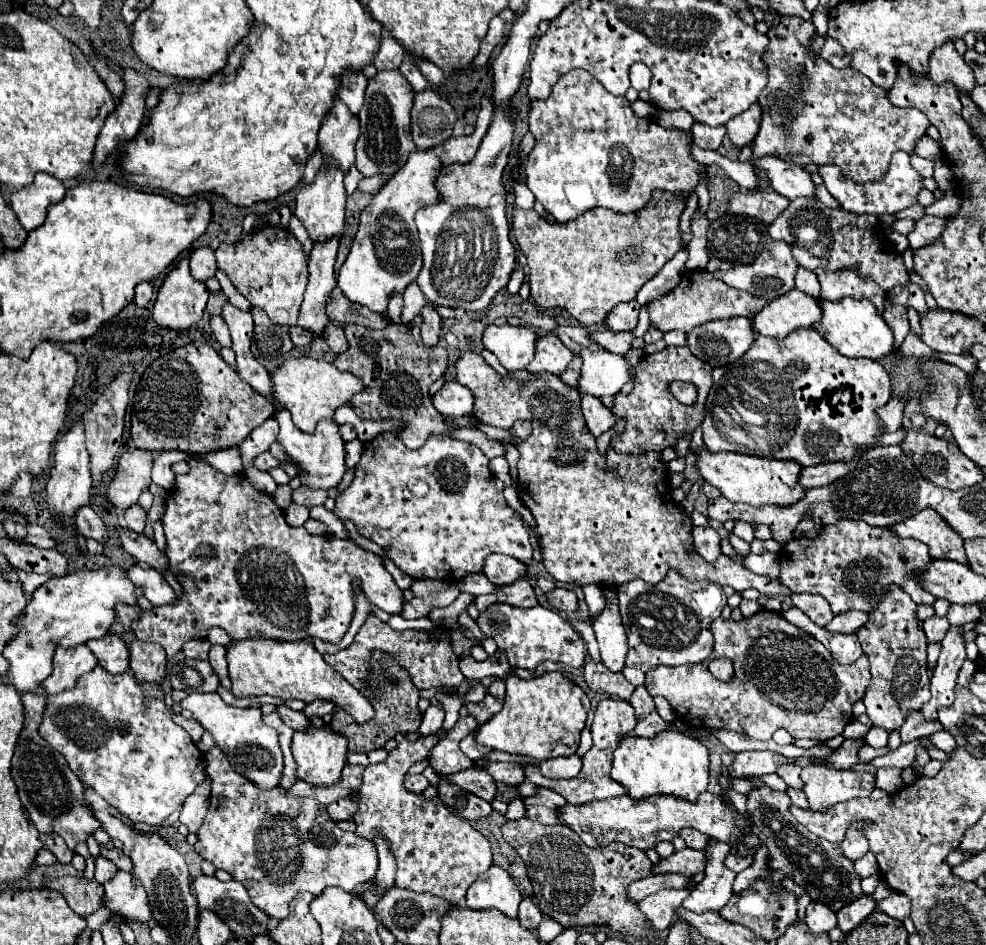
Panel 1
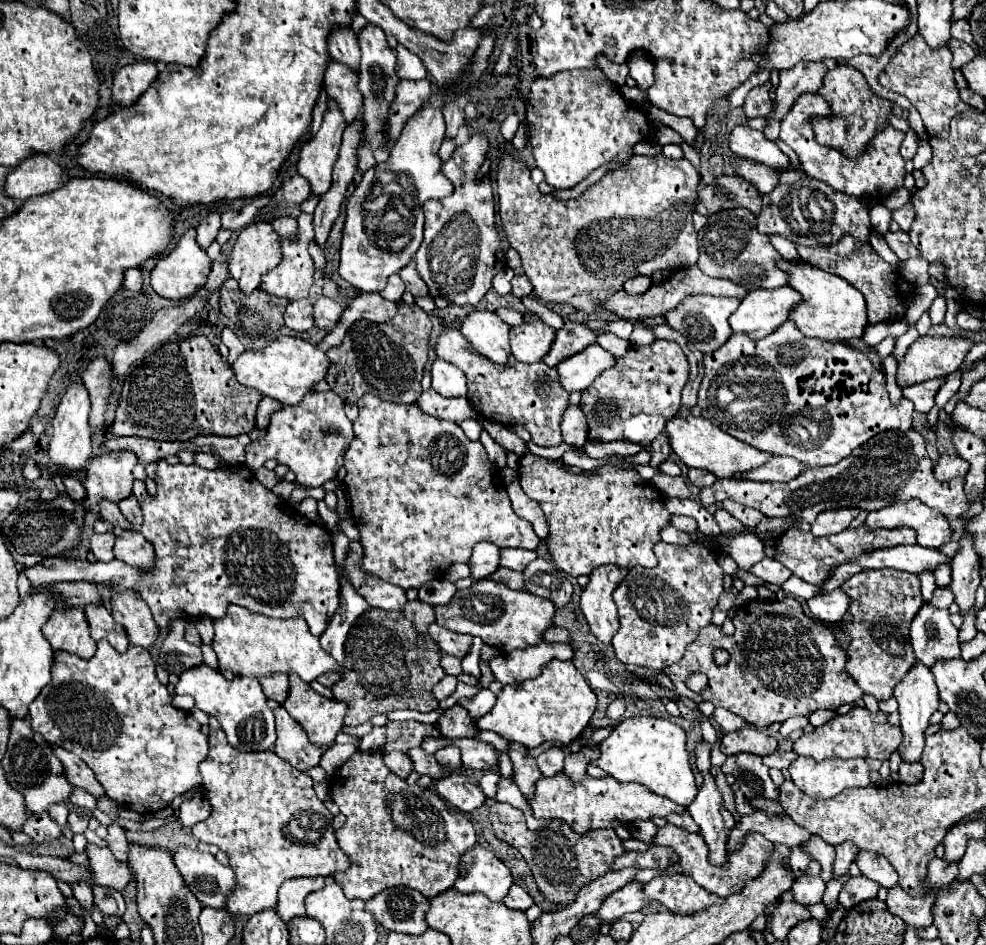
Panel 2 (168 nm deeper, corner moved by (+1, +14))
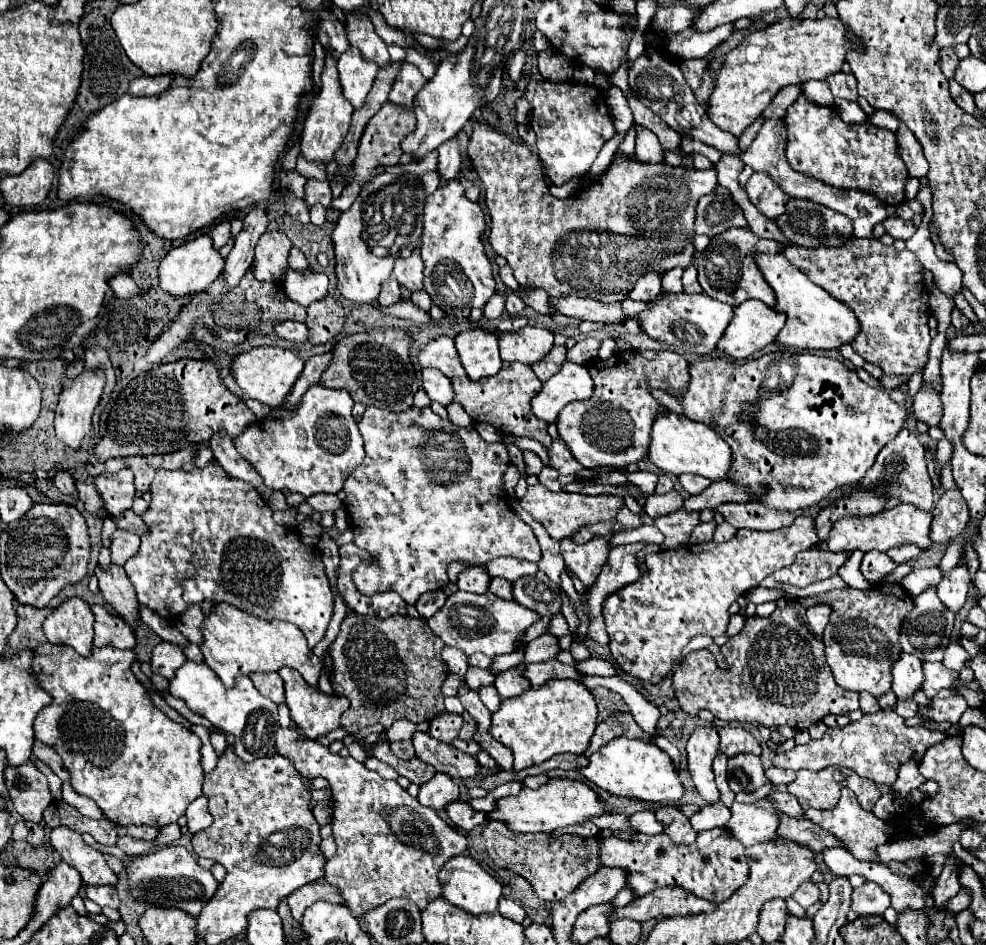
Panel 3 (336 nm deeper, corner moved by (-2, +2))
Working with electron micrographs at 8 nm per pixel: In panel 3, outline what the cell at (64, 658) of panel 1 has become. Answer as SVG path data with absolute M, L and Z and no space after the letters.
M71 597L47 617L43 631L51 645L65 645L79 655L89 657L93 649L93 621L89 605L79 597Z

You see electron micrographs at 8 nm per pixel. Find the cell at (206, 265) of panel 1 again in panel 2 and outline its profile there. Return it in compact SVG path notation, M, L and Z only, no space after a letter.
M210 213L200 225L198 225L198 245L200 247L204 247L204 249L208 249L210 247L210 243L216 239L216 235L218 235L218 231L220 231L220 215L218 213Z

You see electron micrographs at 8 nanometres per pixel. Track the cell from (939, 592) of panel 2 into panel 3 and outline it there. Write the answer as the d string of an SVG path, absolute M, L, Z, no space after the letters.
M957 565L951 573L943 577L943 581L937 585L937 597L943 601L943 605L951 613L959 613L959 609L967 601L967 585L969 585L969 573L965 565Z

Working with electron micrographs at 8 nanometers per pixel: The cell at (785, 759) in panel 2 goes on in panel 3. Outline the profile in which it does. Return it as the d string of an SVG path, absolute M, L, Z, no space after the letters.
M769 767L769 769L765 771L765 775L767 775L767 779L769 779L771 783L775 783L775 785L787 785L787 783L791 783L791 781L795 779L795 771L791 771L791 769L781 769L781 767Z

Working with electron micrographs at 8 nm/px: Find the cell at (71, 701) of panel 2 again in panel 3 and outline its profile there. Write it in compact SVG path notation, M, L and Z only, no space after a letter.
M39 645L33 669L39 671L41 685L53 695L53 703L35 717L35 739L59 753L71 773L73 789L91 797L109 821L115 825L151 825L161 829L183 817L189 803L203 795L201 739L155 707L149 689L131 671L135 659L133 651L115 647L93 647L89 657L81 657L69 647Z

